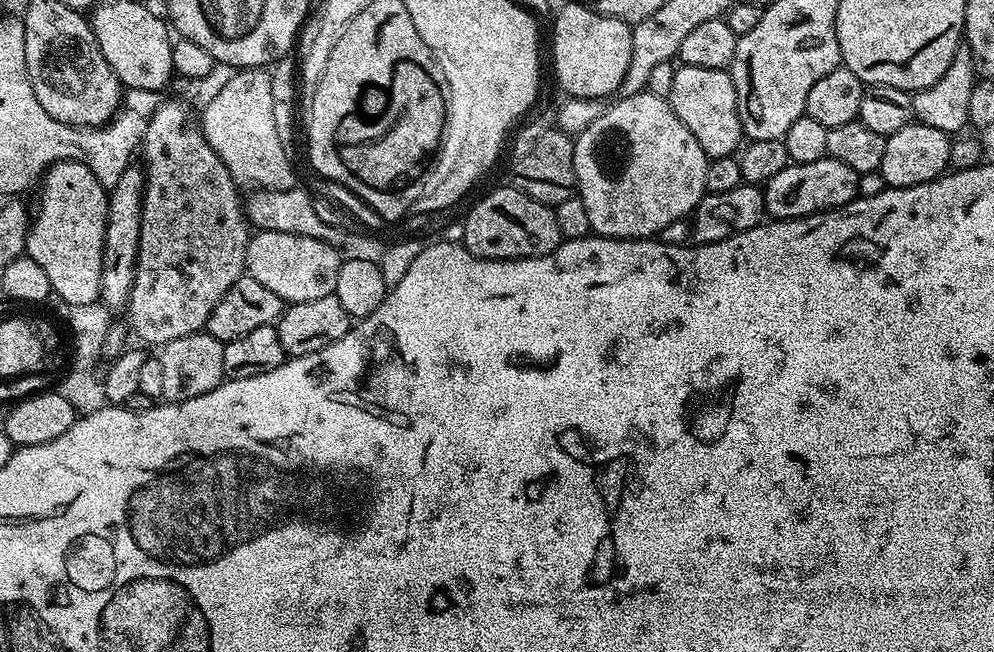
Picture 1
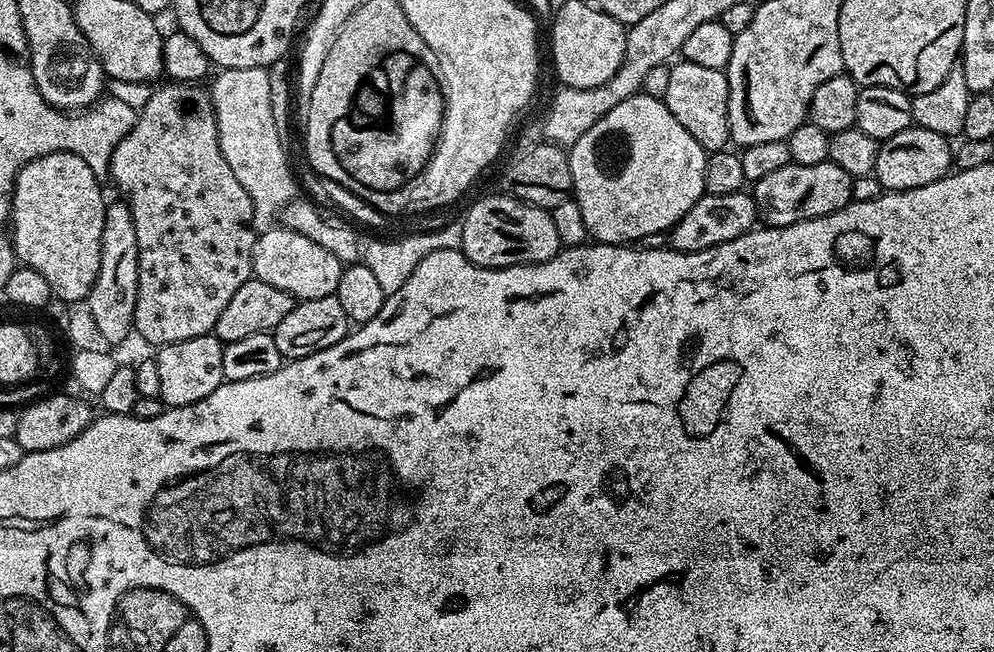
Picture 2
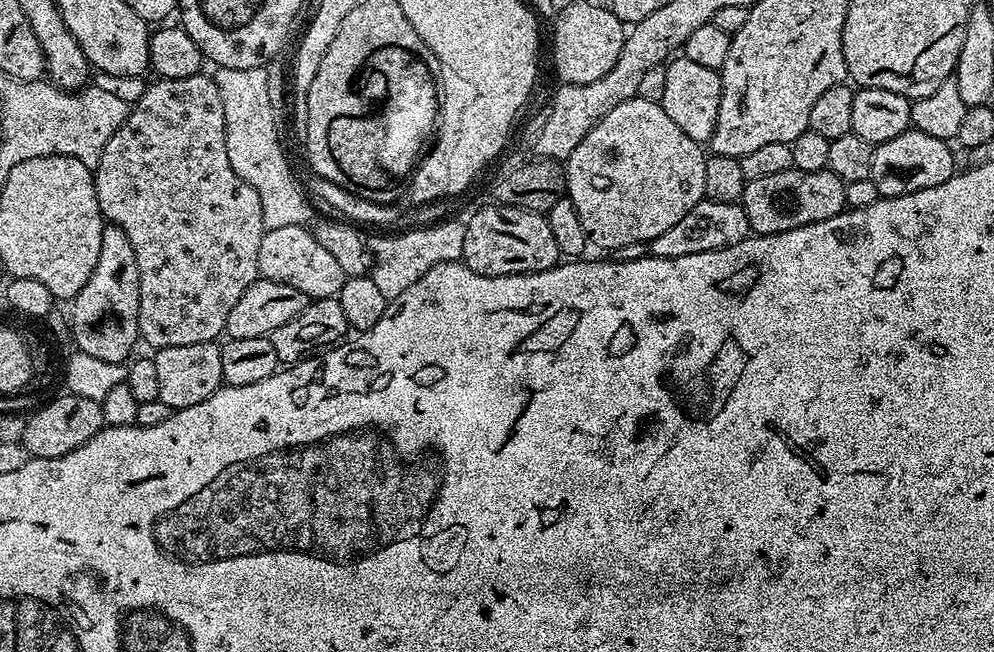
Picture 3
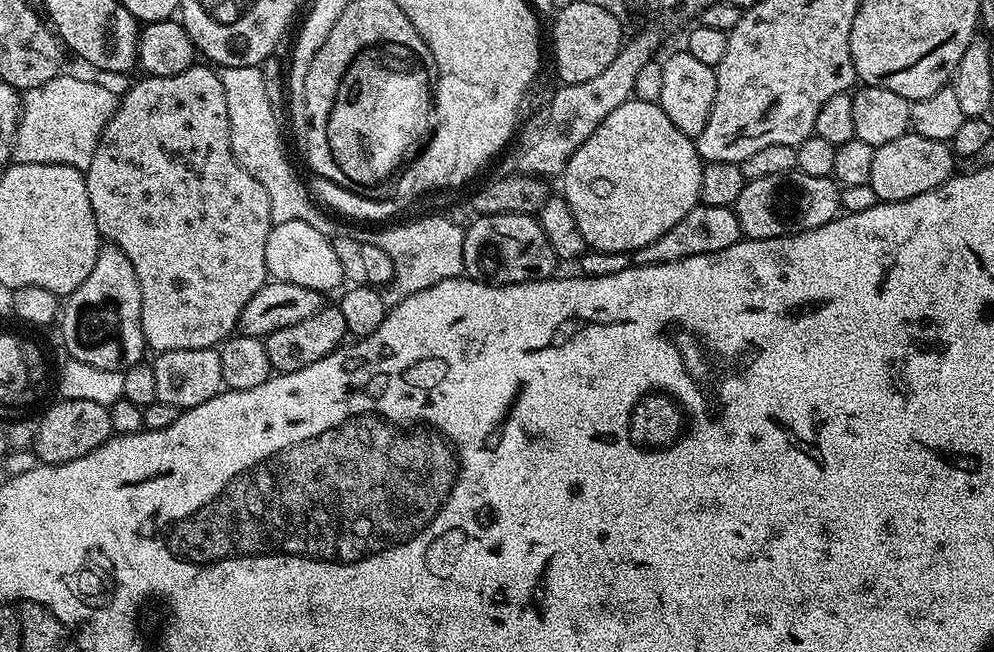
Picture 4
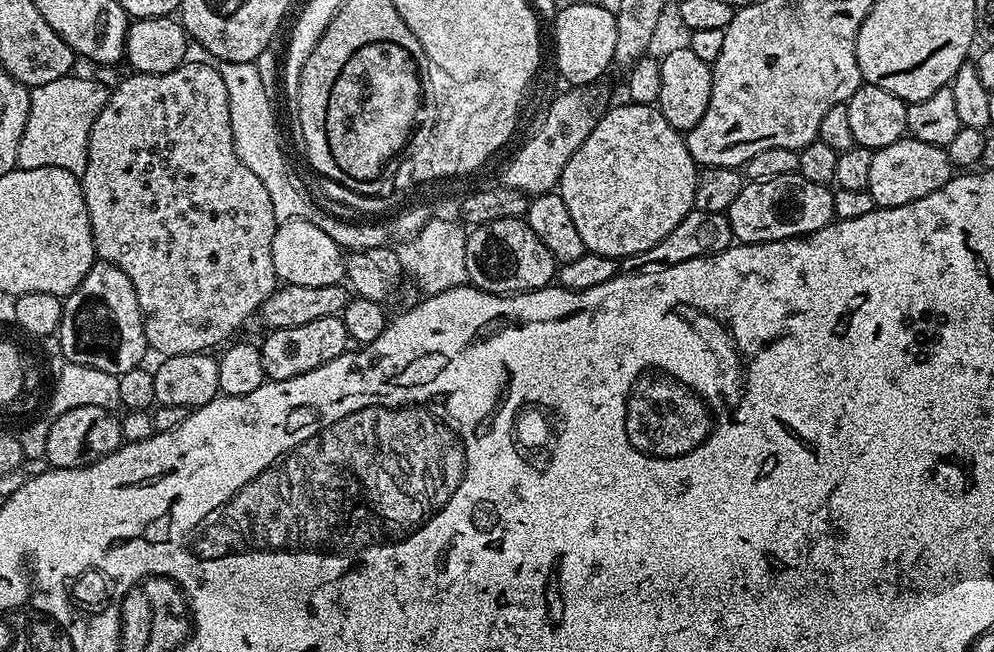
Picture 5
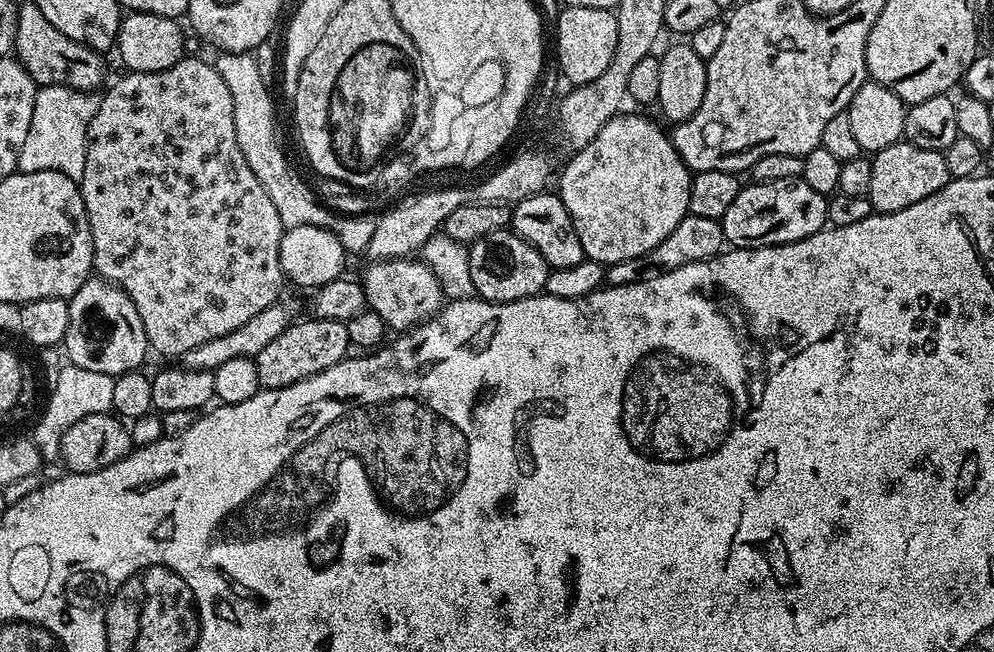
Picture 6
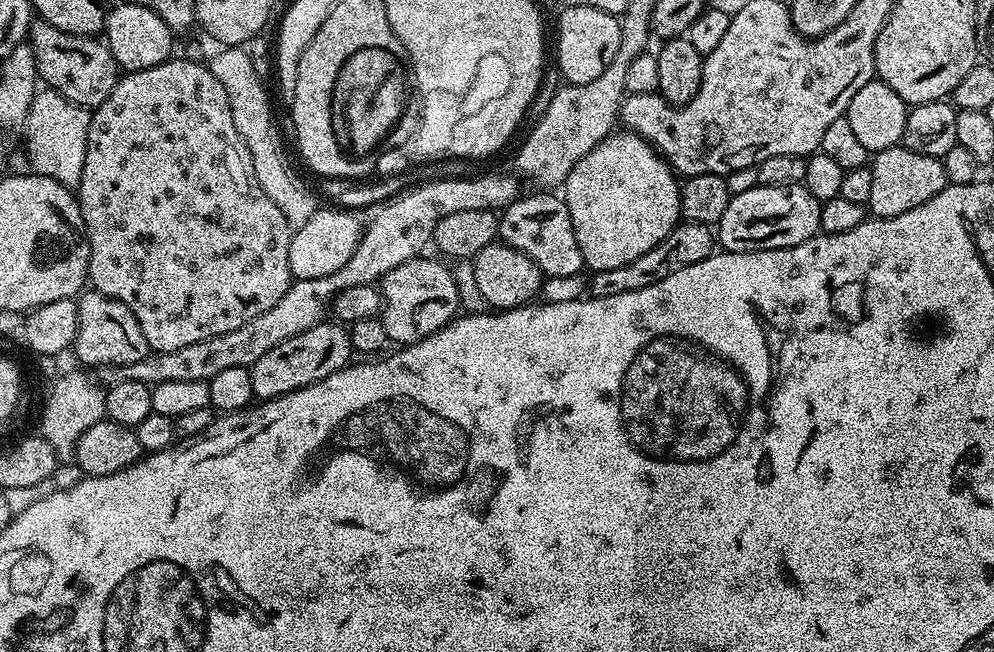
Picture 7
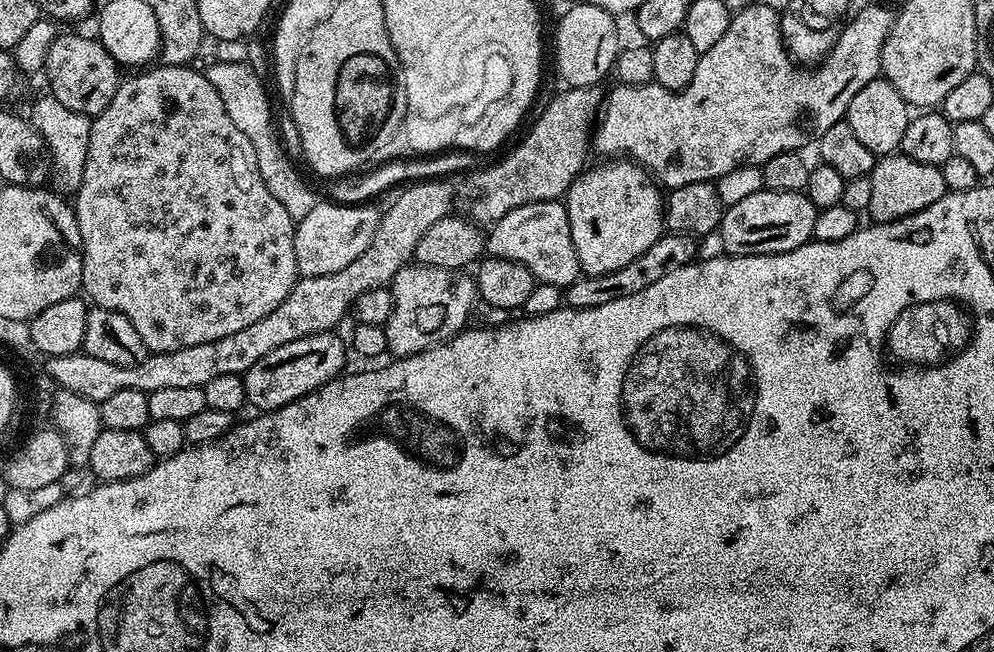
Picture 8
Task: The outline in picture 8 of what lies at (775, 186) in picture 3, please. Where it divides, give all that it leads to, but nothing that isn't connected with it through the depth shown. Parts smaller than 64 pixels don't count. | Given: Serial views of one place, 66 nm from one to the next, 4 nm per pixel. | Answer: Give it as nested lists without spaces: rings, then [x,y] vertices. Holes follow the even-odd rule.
[[[759,190],[729,203],[720,219],[718,237],[730,256],[761,256],[789,252],[812,239],[817,208],[804,192]]]

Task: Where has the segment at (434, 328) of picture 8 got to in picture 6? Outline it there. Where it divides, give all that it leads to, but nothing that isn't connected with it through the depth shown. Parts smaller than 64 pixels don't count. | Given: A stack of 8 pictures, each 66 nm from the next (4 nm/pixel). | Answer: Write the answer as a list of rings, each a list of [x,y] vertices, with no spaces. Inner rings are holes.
[[[422,259],[378,260],[367,266],[369,268],[362,275],[364,299],[367,307],[376,312],[389,329],[403,334],[424,323],[428,317],[435,316],[444,307],[446,297],[443,286]]]

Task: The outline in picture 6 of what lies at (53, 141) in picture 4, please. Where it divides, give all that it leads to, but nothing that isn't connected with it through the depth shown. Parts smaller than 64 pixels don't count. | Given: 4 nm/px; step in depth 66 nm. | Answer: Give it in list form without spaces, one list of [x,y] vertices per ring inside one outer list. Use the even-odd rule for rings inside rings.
[[[45,84],[37,87],[34,118],[30,122],[30,134],[26,134],[26,142],[22,142],[22,150],[18,154],[18,162],[16,163],[17,169],[21,172],[54,170],[55,172],[66,174],[72,180],[80,181],[82,170],[86,166],[88,127],[99,105],[99,95],[78,92],[75,87],[66,84]]]

